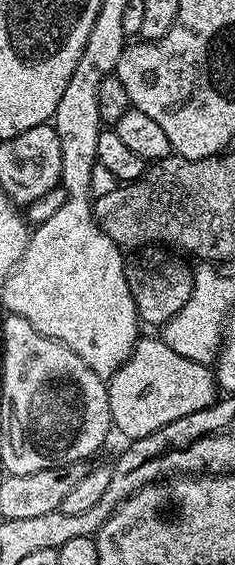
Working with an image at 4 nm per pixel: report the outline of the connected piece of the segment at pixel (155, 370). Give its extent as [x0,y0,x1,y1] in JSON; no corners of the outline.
[107,337,217,440]

